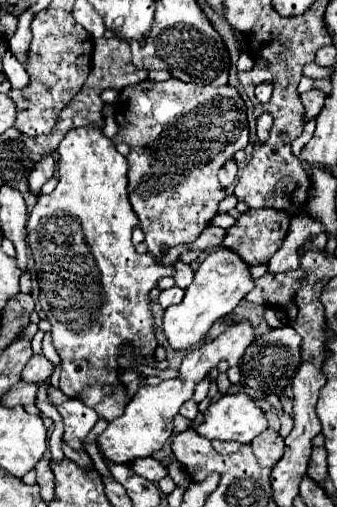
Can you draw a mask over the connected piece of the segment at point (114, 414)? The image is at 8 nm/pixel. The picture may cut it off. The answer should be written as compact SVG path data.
M81 127L81 129L73 129L69 131L63 141L59 143L59 183L57 187L53 189L53 193L49 195L41 195L37 199L37 205L33 207L31 215L29 215L29 239L31 239L31 251L33 251L33 259L35 259L35 267L37 267L37 275L39 275L39 287L41 287L41 293L39 293L39 303L41 303L41 309L45 311L47 315L47 321L51 323L51 333L53 333L53 341L55 341L55 347L61 355L61 363L63 363L63 369L61 369L61 391L71 397L71 399L79 399L83 401L85 405L89 405L91 409L97 411L99 417L107 419L107 421L113 421L117 419L125 405L129 403L129 393L127 393L127 385L121 381L121 375L119 375L119 365L117 365L117 359L123 355L121 347L123 343L129 343L133 345L135 353L137 355L153 355L155 349L157 349L157 339L155 339L155 323L153 323L153 315L151 315L151 299L149 299L149 291L157 285L159 279L163 277L171 277L175 273L175 267L173 265L161 265L157 263L153 257L149 255L139 255L135 251L135 245L131 243L131 231L133 227L139 223L137 221L137 215L133 213L131 209L131 203L129 203L129 197L127 197L127 159L115 149L115 145L111 143L111 139L107 139L103 135L101 129L95 129L95 127Z

